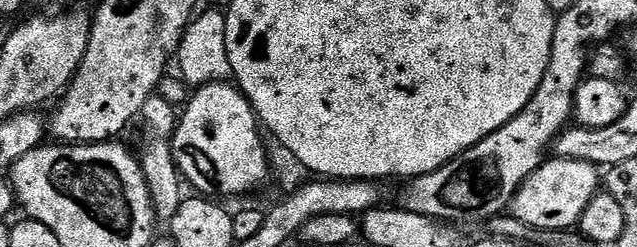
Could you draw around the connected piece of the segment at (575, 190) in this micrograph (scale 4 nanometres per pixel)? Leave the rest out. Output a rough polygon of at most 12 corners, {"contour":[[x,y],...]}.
{"contour":[[549,157],[513,198],[536,231],[568,231],[602,187],[595,164]]}

